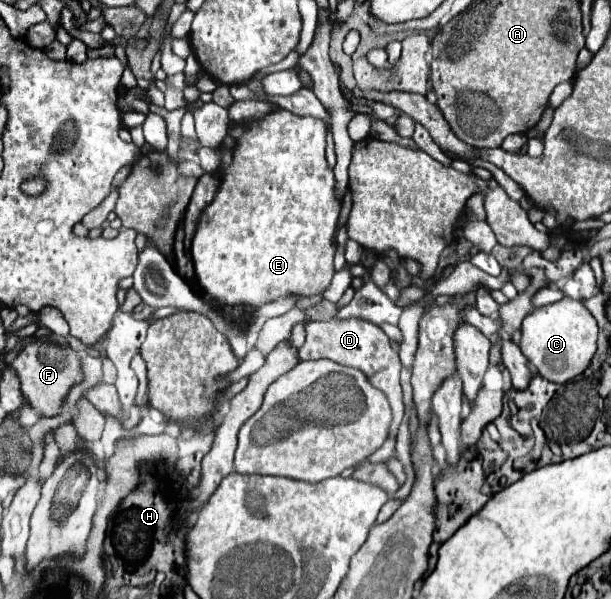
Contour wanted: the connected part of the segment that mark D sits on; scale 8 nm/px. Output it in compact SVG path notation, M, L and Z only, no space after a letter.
M328 320L328 322L310 322L306 326L306 342L300 348L300 360L318 360L328 358L344 366L352 366L362 370L370 384L378 390L382 390L392 406L392 424L390 424L390 436L398 436L400 422L404 418L404 400L402 400L402 386L400 386L400 370L402 362L398 356L398 350L392 346L390 338L372 322L366 320Z

